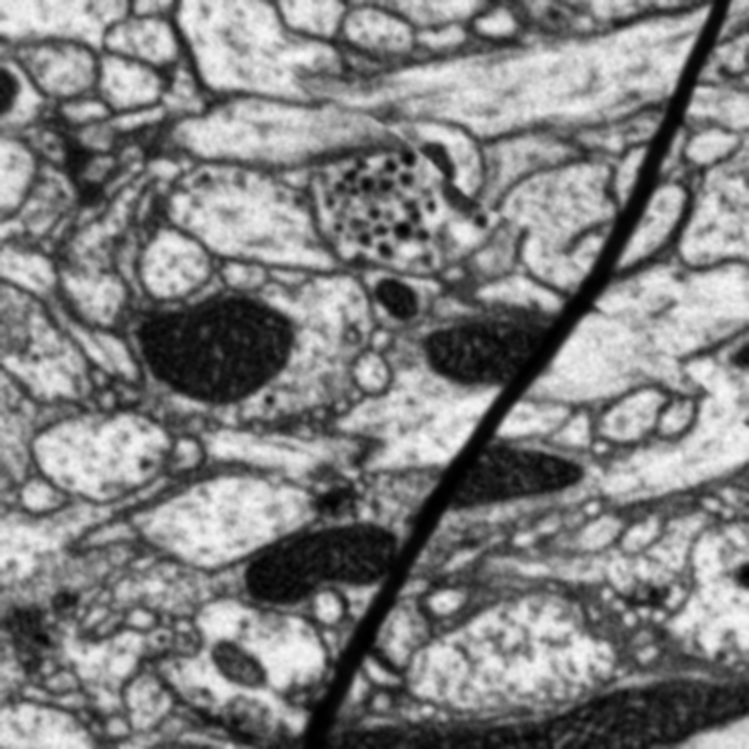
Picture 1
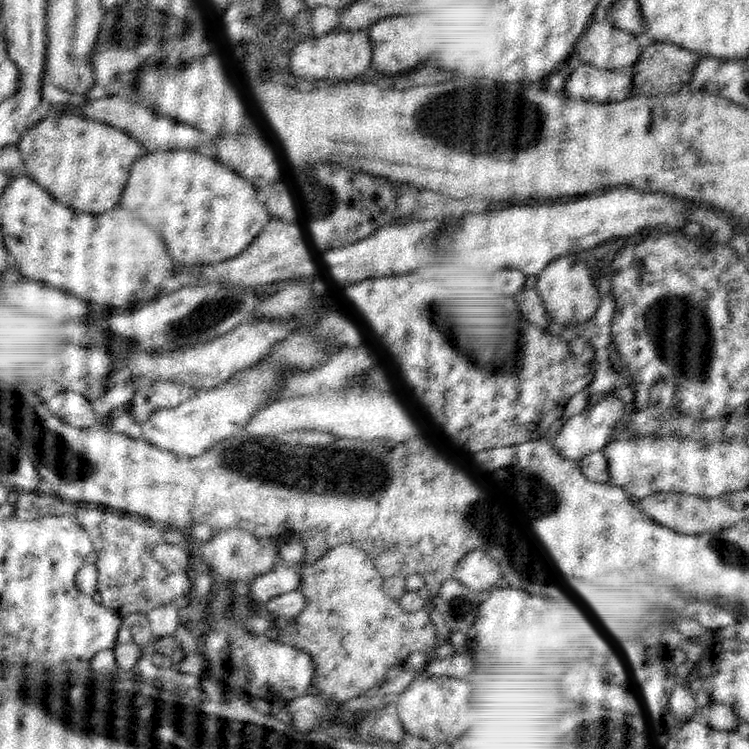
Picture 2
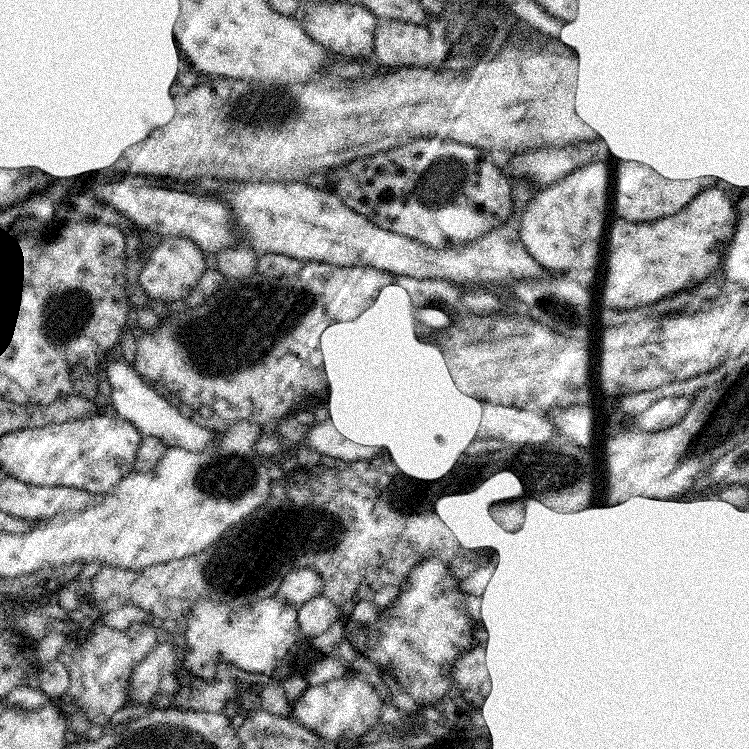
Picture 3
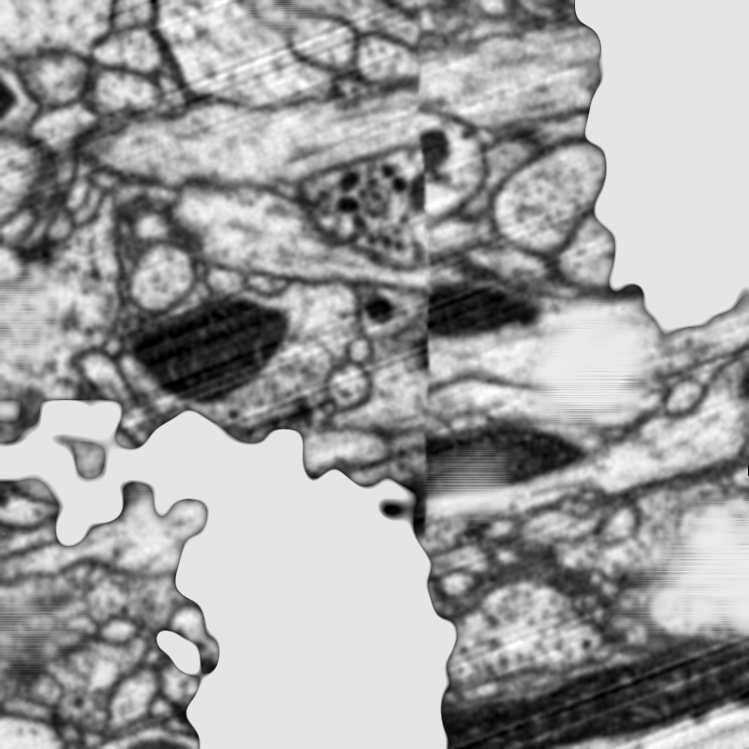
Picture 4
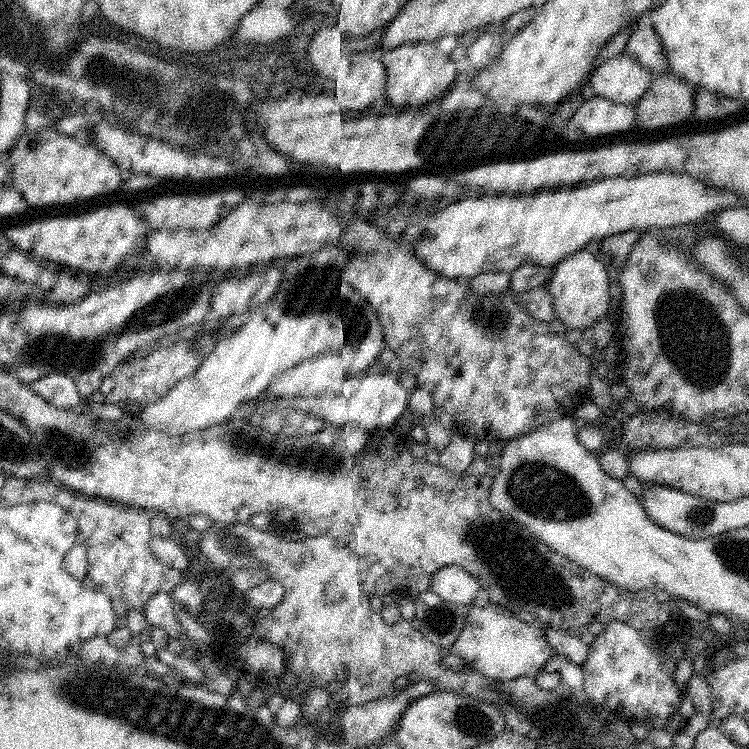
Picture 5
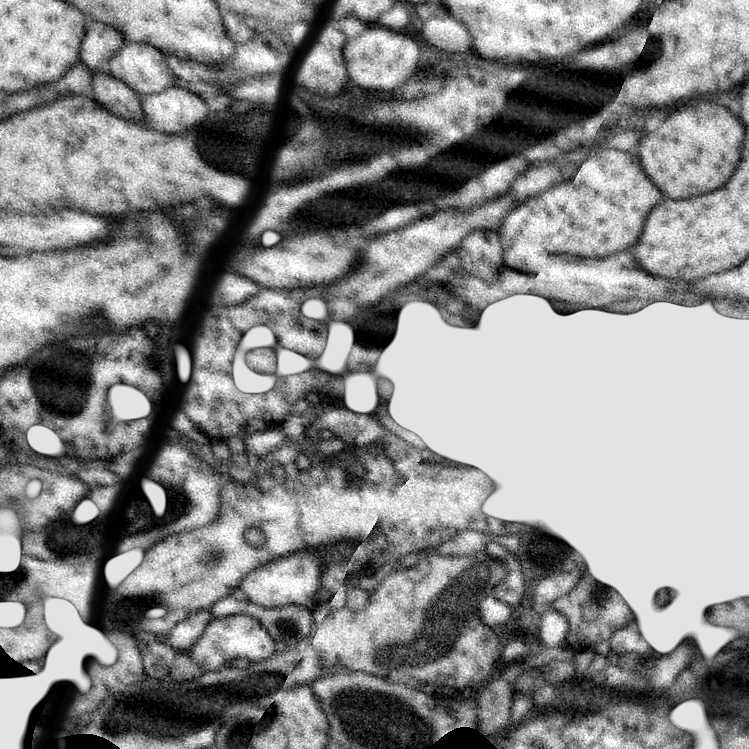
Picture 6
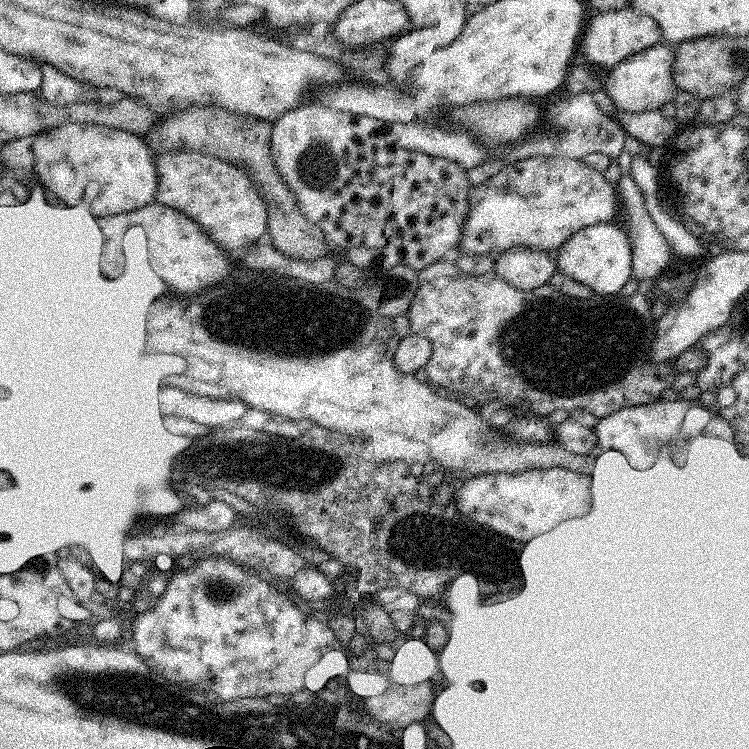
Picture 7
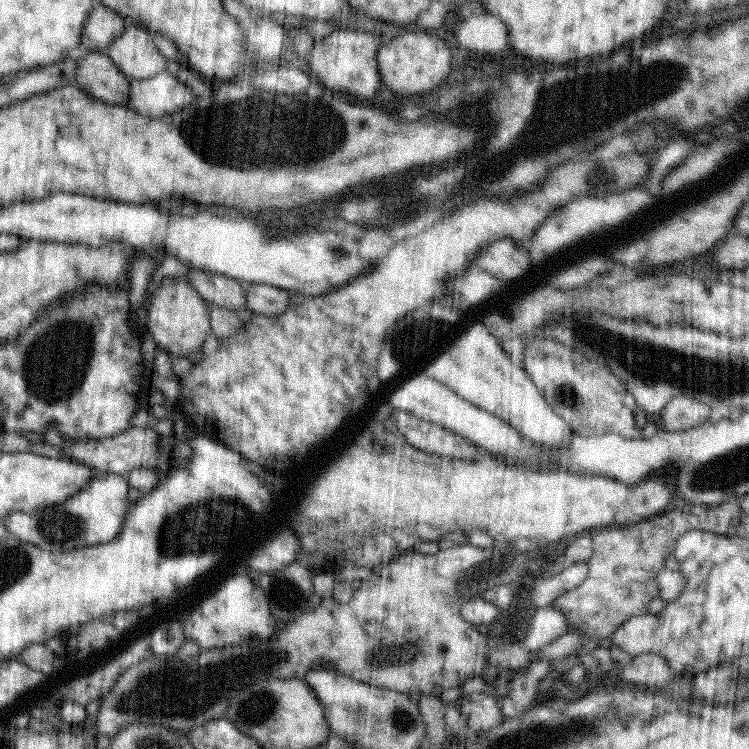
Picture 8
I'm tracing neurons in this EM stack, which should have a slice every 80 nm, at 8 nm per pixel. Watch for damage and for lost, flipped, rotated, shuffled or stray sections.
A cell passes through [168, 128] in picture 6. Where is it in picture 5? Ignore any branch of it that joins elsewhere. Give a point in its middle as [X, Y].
[599, 120]

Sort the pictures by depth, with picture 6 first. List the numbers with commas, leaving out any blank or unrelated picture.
6, 8, 5, 2, 3, 4, 1, 7

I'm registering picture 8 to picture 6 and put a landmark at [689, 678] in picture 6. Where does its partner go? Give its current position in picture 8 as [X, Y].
[681, 682]

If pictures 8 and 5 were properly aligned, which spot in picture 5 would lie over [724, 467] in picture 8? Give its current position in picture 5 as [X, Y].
[18, 446]

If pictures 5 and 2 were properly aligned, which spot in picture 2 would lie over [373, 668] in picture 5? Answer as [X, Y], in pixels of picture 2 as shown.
[386, 656]

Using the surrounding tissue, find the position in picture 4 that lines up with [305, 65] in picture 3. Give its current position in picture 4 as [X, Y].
[294, 83]

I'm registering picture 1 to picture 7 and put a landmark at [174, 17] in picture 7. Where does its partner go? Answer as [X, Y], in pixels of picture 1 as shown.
[578, 27]

